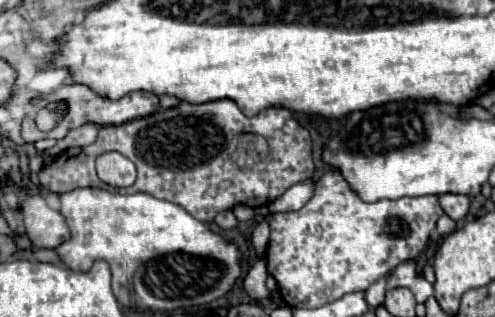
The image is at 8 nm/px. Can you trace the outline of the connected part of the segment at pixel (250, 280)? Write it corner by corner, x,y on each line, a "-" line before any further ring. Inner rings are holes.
266,255
253,263
243,281
243,287
252,298
261,300
264,298
280,299
278,290
270,291
266,287
268,277

